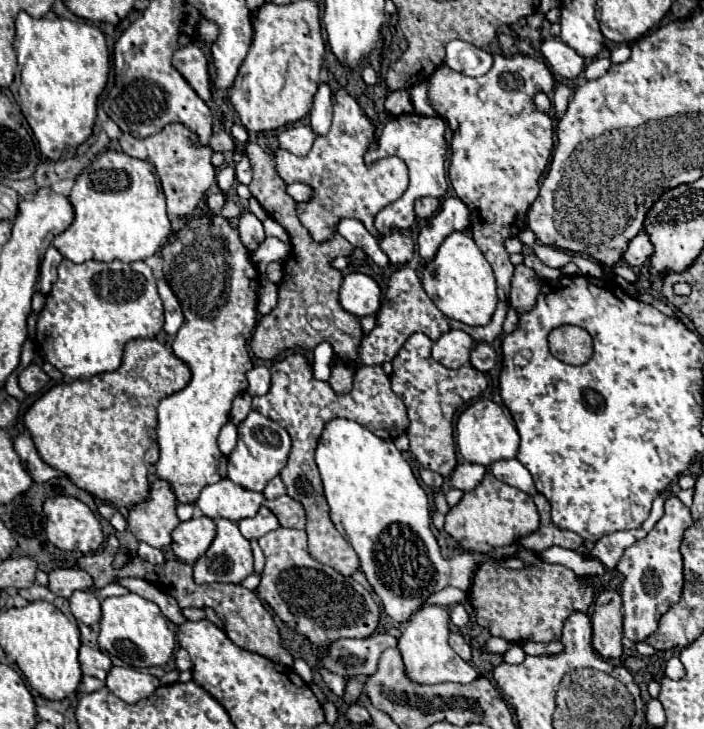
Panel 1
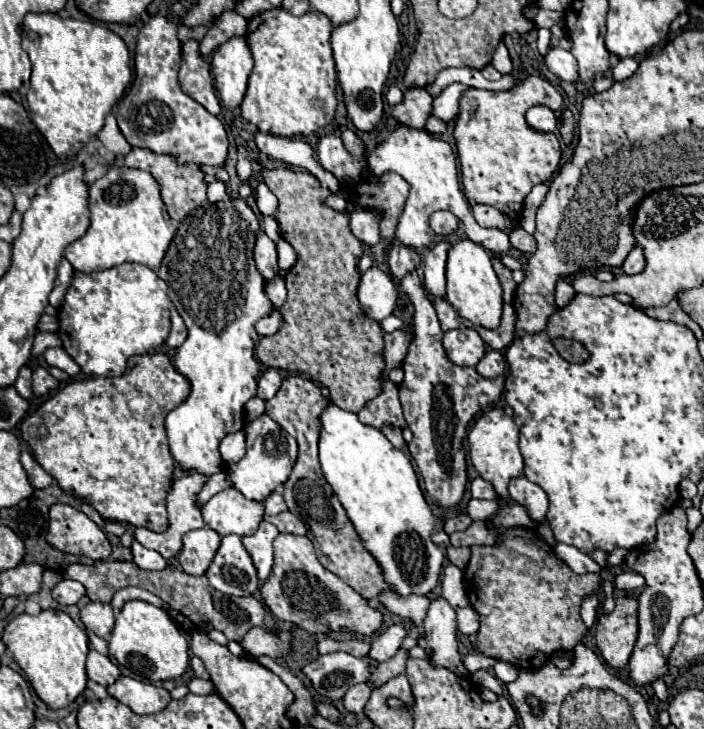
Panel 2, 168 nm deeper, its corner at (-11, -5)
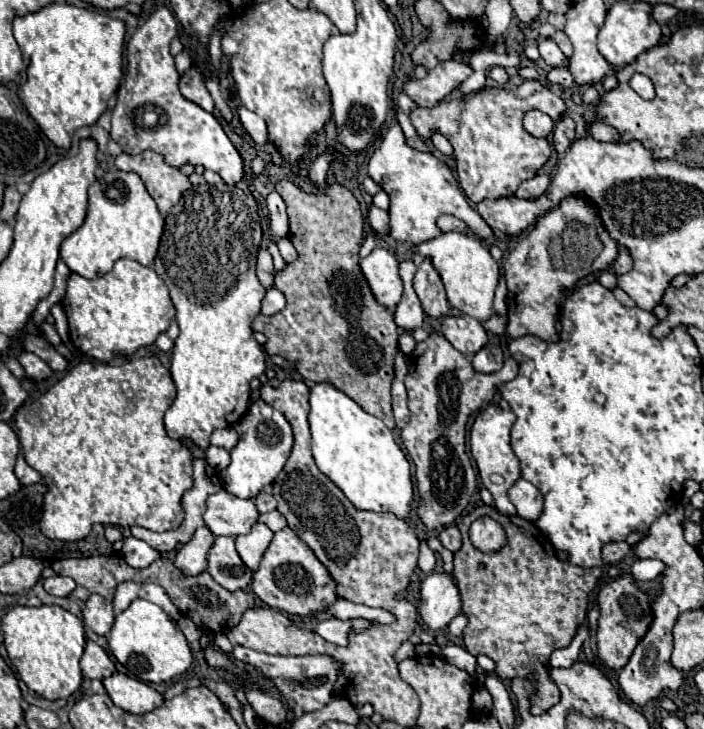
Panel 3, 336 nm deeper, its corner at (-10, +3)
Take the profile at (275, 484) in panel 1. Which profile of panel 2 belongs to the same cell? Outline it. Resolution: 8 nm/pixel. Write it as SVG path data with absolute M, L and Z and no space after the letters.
M272 492L272 494L270 494L266 500L264 500L264 512L266 512L268 516L280 514L280 512L284 512L284 510L286 510L286 502L284 502L282 494Z

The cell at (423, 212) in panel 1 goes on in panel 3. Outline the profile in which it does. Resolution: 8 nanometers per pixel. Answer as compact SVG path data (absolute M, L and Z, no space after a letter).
M443 214L437 218L437 226L443 230L443 232L465 232L467 226L463 220L451 216L451 214Z

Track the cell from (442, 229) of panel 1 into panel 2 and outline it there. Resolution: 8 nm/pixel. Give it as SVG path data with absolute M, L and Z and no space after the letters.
M438 242L434 248L430 248L426 260L424 260L424 290L432 298L444 298L446 294L446 254L450 244Z

